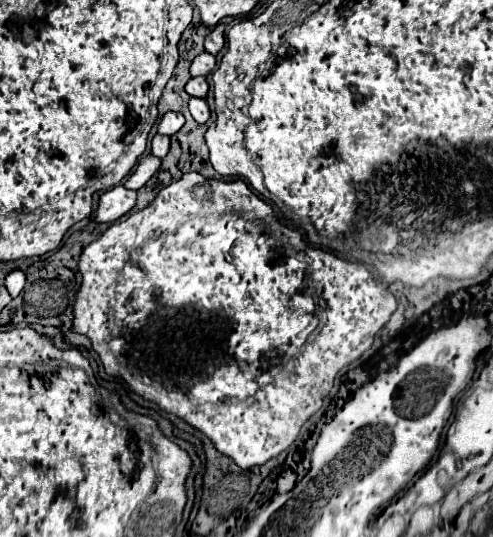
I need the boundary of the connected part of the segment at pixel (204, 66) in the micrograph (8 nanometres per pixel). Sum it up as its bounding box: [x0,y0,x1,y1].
[190,51,216,77]

